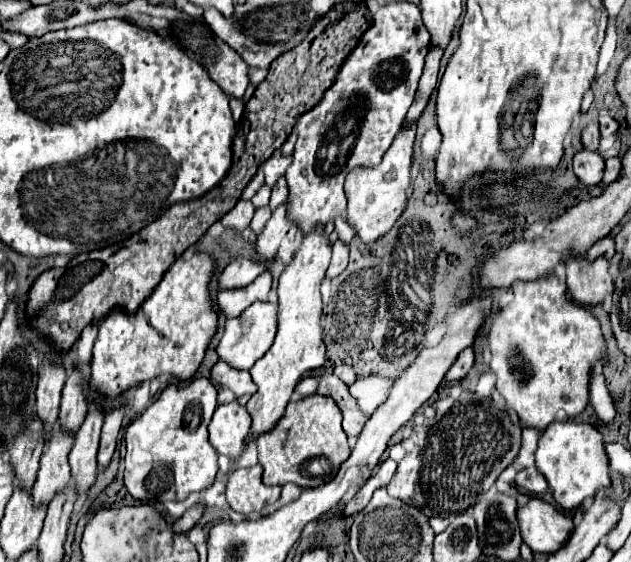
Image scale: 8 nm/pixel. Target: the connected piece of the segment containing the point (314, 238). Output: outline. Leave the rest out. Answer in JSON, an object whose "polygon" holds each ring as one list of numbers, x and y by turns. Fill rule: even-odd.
{"polygon":[[315,225,309,233,303,233,301,247,293,253,291,263,279,277,277,293,279,293,279,329,269,353,251,367,251,377,259,391,249,399,247,411,253,419,251,431,245,439,245,449,259,435,269,433,277,421,283,417,285,407,293,395,299,379,323,367,325,363,325,343,321,339,321,311,323,301,319,293,319,285,325,279,325,271,331,261,331,241,325,235,325,225]]}

